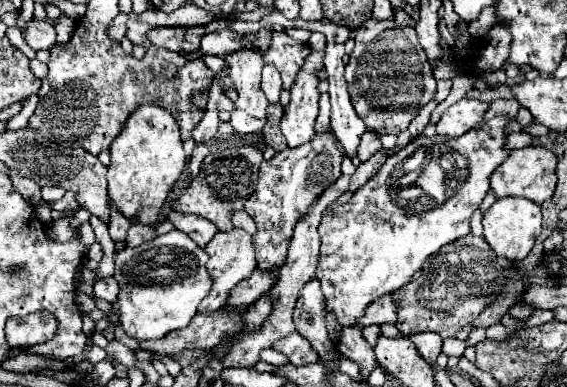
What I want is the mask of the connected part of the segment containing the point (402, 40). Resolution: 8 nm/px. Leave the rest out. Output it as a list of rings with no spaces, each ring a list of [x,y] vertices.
[[[370,17],[354,31],[354,41],[356,47],[350,53],[344,73],[352,105],[368,129],[396,135],[408,127],[418,109],[426,105],[436,91],[436,79],[426,53],[418,45],[416,29],[410,25],[400,25],[396,19]]]

